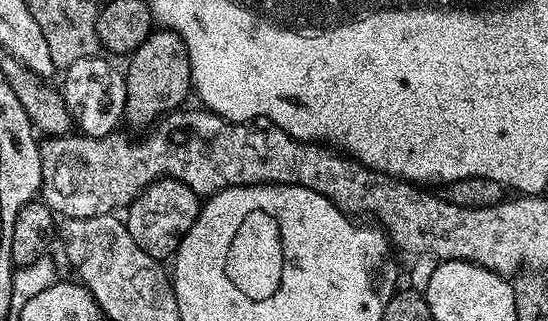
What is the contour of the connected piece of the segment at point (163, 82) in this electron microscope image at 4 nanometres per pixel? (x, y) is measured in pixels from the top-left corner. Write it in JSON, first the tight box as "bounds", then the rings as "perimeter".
{"bounds":[123,28,193,126],"perimeter":[[[157,28],[128,55],[129,67],[123,70],[125,80],[124,121],[133,126],[149,126],[156,118],[172,115],[186,105],[185,97],[193,90],[189,53],[174,30]]]}

